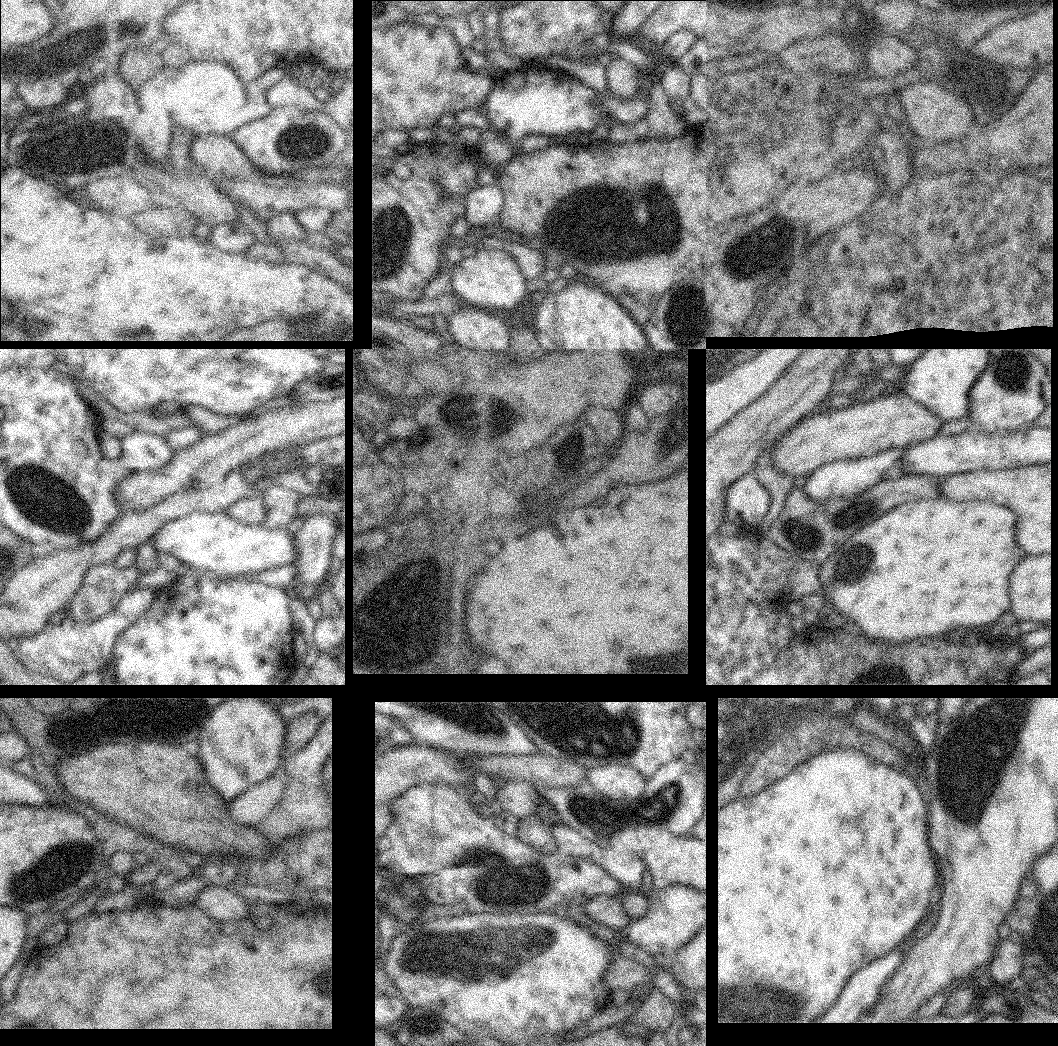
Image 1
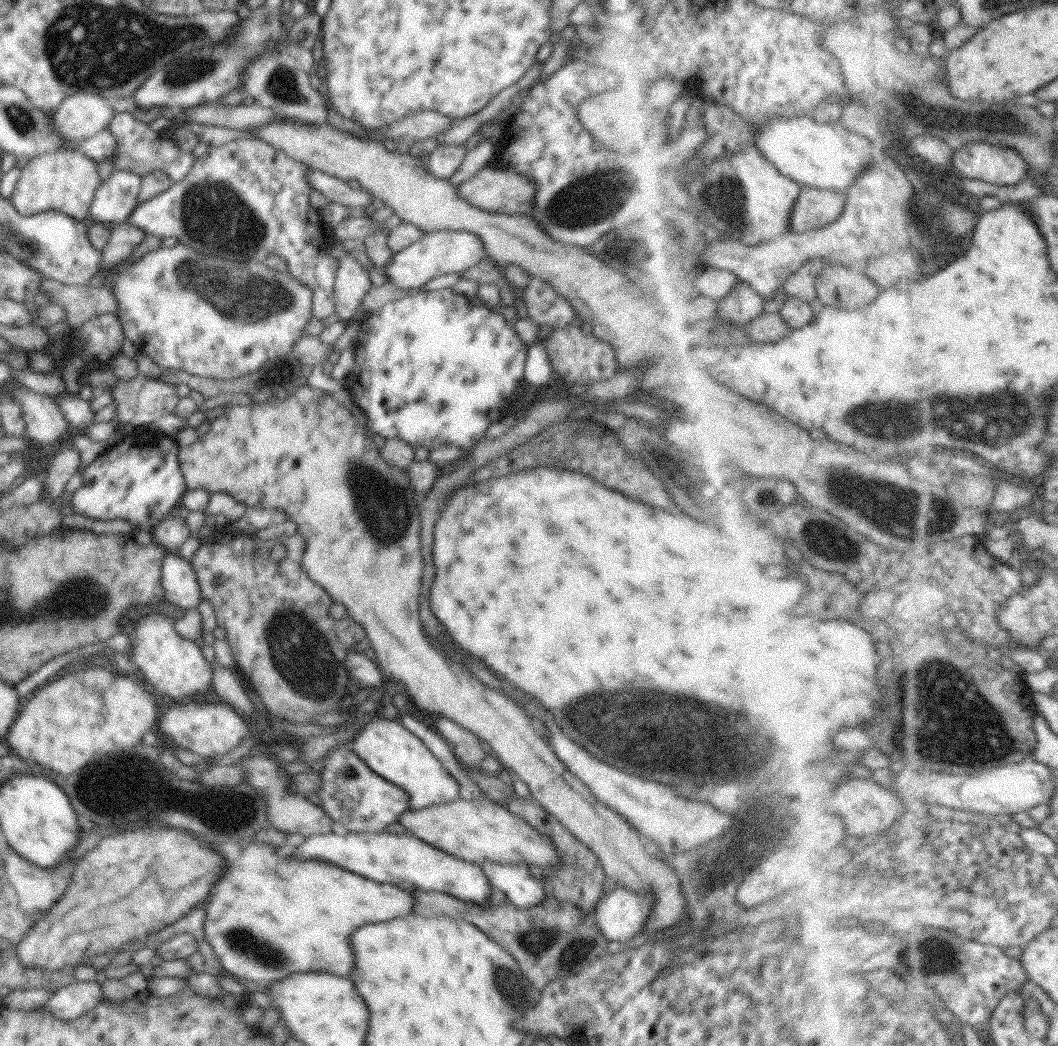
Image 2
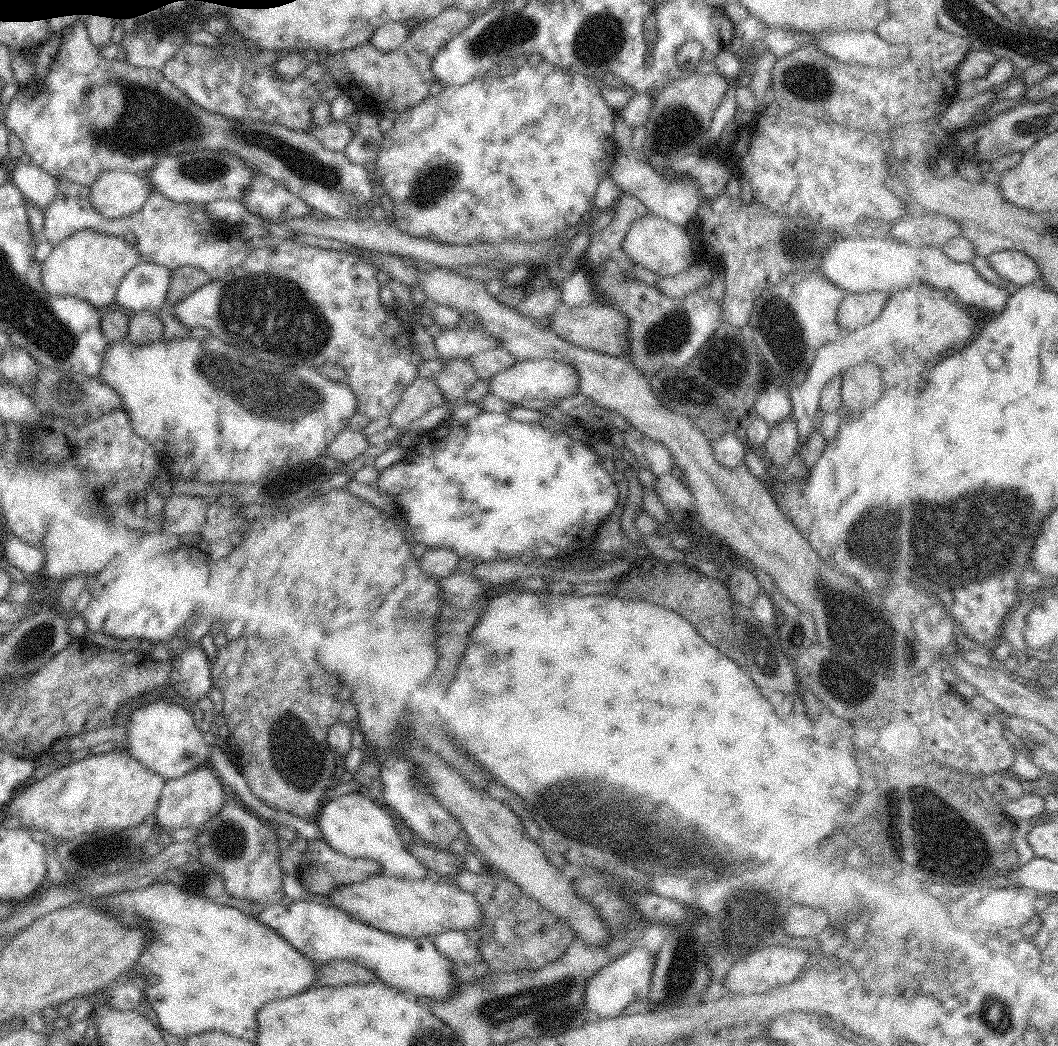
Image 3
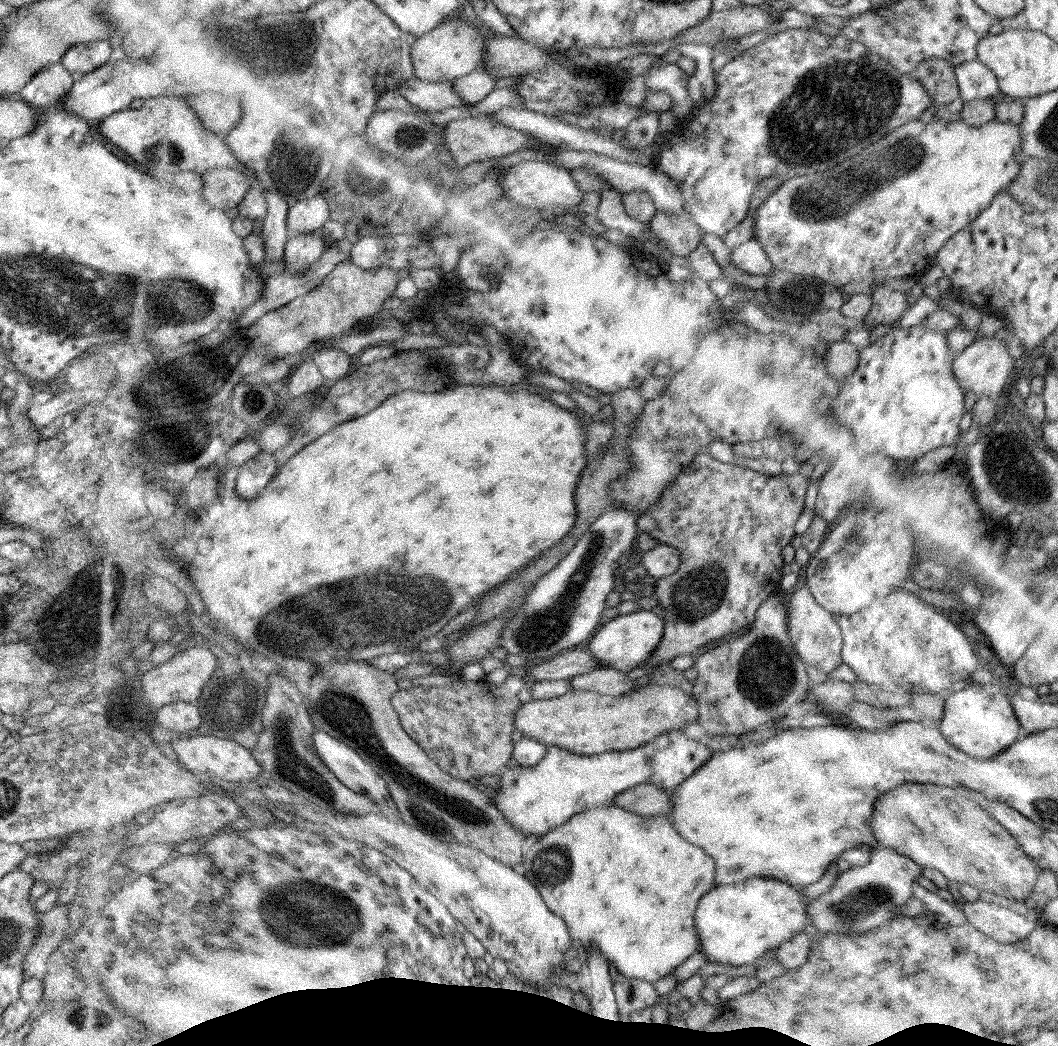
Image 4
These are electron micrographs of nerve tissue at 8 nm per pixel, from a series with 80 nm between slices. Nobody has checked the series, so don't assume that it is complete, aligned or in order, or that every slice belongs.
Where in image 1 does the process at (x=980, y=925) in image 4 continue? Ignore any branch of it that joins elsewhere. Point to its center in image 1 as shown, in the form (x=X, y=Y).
(x=221, y=903)

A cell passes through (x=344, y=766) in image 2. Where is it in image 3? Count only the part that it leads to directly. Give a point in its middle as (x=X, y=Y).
(x=321, y=868)

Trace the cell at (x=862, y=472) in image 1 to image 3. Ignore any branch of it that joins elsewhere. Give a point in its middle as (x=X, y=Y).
(x=456, y=946)

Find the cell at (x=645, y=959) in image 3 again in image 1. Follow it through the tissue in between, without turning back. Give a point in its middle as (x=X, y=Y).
(x=748, y=505)

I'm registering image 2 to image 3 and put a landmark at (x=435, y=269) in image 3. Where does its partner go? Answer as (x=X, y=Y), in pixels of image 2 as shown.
(x=367, y=150)

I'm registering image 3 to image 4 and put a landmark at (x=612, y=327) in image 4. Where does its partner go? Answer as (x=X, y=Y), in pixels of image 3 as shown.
(x=482, y=500)

